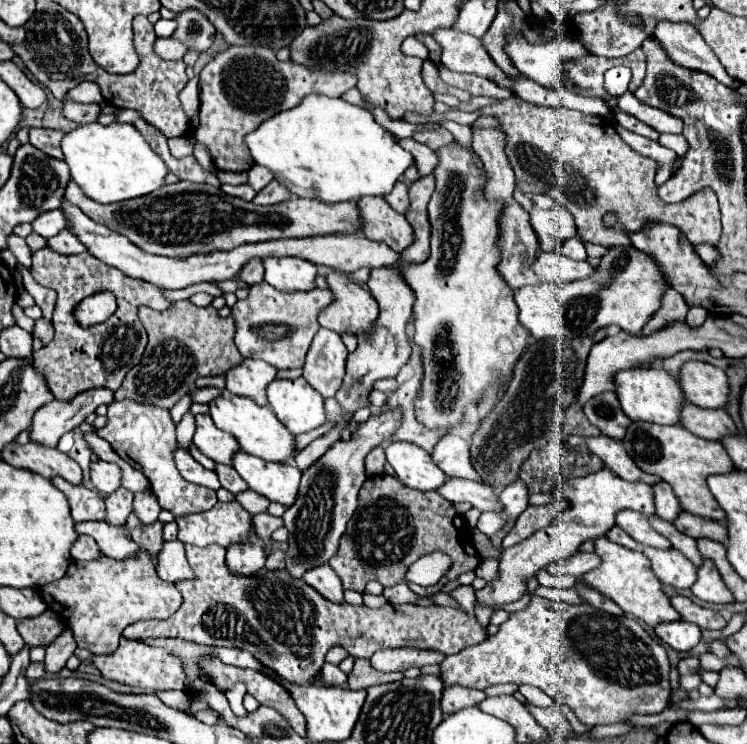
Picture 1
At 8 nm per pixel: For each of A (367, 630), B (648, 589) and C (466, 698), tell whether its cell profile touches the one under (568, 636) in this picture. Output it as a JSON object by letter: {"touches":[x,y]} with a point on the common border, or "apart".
{"A":{"touches":[466,647]},"B":{"touches":[634,617]},"C":{"touches":[466,687]}}

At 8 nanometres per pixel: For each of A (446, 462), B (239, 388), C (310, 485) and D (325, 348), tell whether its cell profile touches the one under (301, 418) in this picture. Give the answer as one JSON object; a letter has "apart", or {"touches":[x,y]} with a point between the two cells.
{"A":"apart","B":{"touches":[266,392]},"C":"apart","D":{"touches":[313,387]}}

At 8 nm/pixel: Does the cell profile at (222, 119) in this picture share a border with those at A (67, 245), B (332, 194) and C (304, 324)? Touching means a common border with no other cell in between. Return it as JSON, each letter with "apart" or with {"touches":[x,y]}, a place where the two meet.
{"A":"apart","B":{"touches":[279,113]},"C":"apart"}

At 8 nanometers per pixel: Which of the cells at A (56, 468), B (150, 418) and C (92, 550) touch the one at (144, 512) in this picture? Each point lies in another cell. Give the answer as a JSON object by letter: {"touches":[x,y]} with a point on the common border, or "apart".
{"A":"apart","B":{"touches":[156,497]},"C":"apart"}

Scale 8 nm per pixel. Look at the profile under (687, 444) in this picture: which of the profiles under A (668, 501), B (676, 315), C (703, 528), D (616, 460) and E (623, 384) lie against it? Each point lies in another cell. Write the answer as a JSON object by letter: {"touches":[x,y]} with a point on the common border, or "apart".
{"A":{"touches":[674,493]},"B":"apart","C":{"touches":[703,517]},"D":{"touches":[638,465]},"E":{"touches":[656,423]}}

